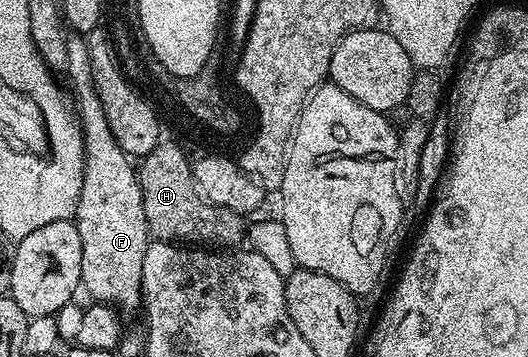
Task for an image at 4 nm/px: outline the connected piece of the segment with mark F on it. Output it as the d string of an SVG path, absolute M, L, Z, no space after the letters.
M74 32L67 37L68 60L65 75L70 76L70 84L74 88L73 99L76 102L76 117L80 123L83 136L83 178L78 208L72 218L80 232L80 252L82 253L82 286L91 294L95 303L112 306L119 312L143 309L142 277L144 276L144 252L152 239L150 229L144 216L144 196L140 188L140 180L135 163L130 155L116 144L116 136L112 136L112 128L108 128L108 116L104 116L102 95L98 93L98 84L94 77L92 64L92 47L86 43L83 35Z

